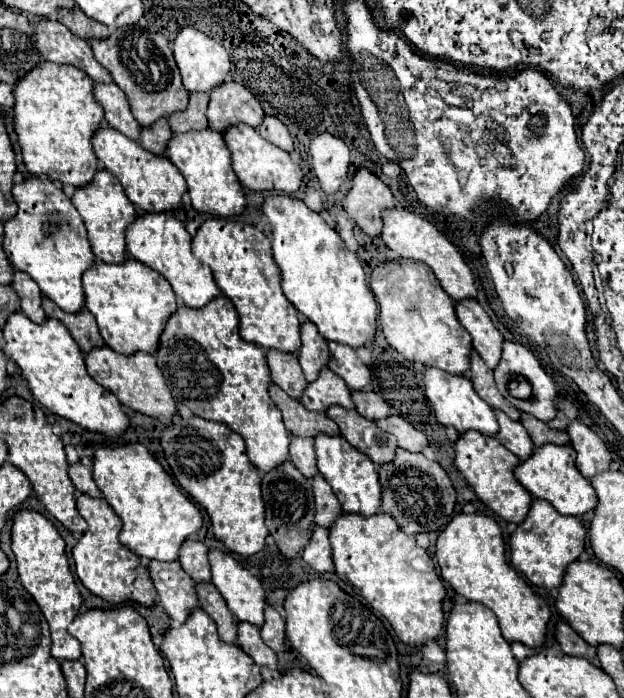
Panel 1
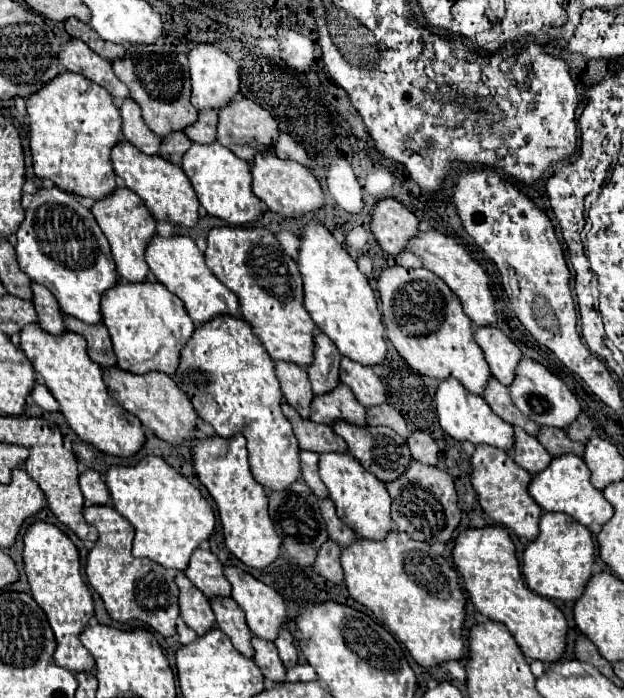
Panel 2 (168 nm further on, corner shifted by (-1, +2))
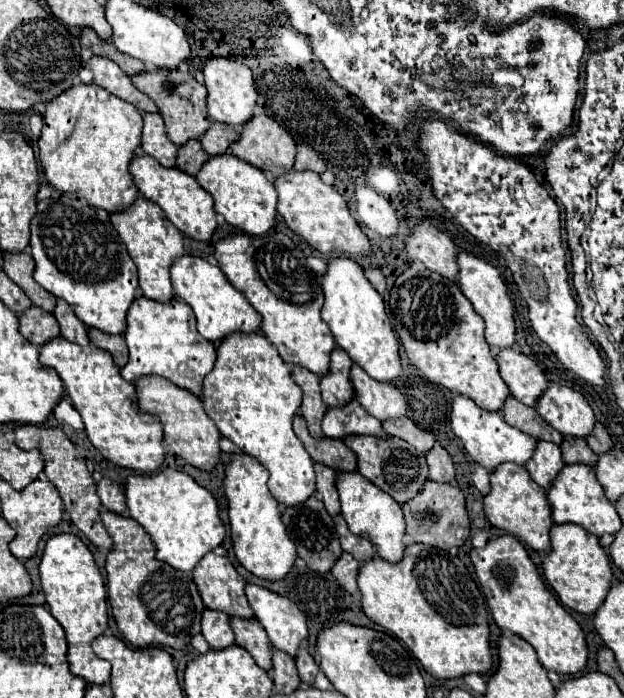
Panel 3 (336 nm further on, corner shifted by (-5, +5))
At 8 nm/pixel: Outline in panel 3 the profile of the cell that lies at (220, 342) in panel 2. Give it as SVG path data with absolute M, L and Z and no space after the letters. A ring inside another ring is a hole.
M231 333L217 345L217 361L211 373L203 381L201 401L205 413L215 421L221 435L229 437L241 451L253 455L269 471L269 491L283 505L297 505L315 493L313 461L297 439L291 423L301 405L301 389L291 379L291 367L279 357L277 349L261 333Z

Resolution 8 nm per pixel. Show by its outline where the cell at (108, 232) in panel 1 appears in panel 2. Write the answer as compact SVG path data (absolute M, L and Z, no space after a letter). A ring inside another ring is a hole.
M117 188L107 198L97 200L91 212L111 244L111 252L113 252L119 276L127 282L145 282L149 274L149 266L145 262L145 248L147 248L147 242L151 242L151 236L157 234L155 218L147 210L145 202L129 188Z

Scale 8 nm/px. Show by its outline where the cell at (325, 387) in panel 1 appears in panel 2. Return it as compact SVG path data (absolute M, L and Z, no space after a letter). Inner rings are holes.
M341 384L333 392L317 396L311 402L311 420L317 424L333 424L337 420L365 426L365 408L355 400L349 386Z

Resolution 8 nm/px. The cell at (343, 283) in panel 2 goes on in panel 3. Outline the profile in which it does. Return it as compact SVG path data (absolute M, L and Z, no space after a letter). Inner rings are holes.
M331 257L327 263L325 273L321 275L321 287L323 287L323 309L321 309L321 319L329 325L335 343L349 353L349 357L361 365L373 379L377 381L393 381L401 375L401 361L399 361L399 339L393 333L393 325L385 313L385 305L381 295L375 291L375 287L369 283L369 279L363 273L363 267L355 263L353 259L347 257Z

